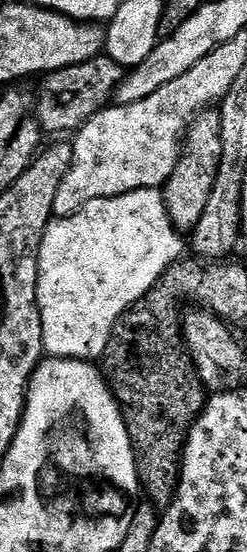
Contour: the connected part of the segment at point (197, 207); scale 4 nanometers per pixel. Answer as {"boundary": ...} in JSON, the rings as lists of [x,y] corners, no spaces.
{"boundary":[[[204,109],[191,120],[179,159],[162,188],[163,200],[167,203],[167,216],[180,232],[190,232],[197,225],[197,221],[201,221],[201,213],[205,213],[205,205],[217,177],[220,153],[221,125],[218,110]]]}

